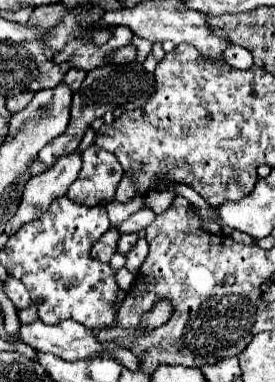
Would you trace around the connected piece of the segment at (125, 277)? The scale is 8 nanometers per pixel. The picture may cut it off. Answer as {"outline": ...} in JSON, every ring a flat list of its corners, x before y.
{"outline":[[122,267,116,272,116,280,120,289,129,292,135,282,136,277,130,273,126,267]]}

